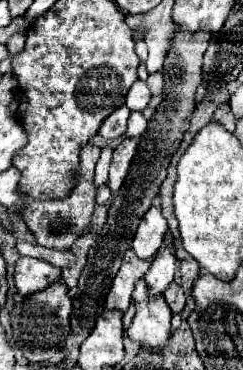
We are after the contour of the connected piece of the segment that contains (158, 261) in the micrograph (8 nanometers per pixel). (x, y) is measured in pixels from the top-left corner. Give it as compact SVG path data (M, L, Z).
M166 234L160 252L150 260L150 270L146 272L144 280L152 288L152 294L162 294L168 284L174 280L176 272L176 254L174 254L174 238L172 234Z

